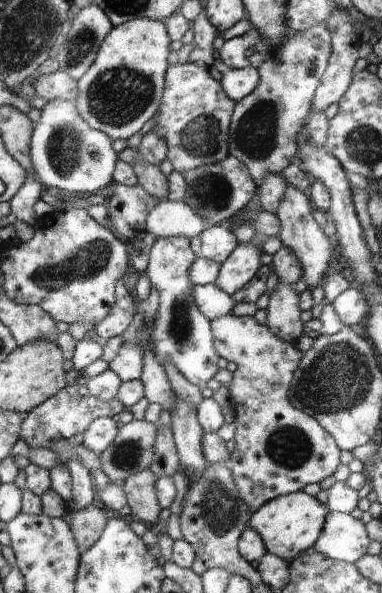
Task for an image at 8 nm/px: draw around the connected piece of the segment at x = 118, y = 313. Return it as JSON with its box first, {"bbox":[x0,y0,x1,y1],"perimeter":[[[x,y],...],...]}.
{"bbox":[95,281,136,342],"perimeter":[[[117,281],[115,303],[109,315],[95,327],[97,336],[106,342],[111,337],[123,335],[125,329],[131,325],[136,312],[135,300],[129,294],[127,287],[121,281]]]}

